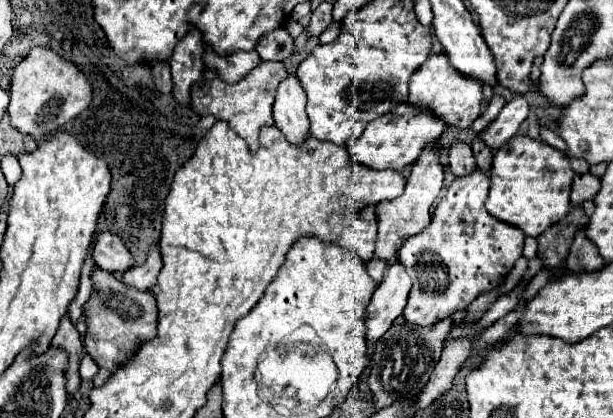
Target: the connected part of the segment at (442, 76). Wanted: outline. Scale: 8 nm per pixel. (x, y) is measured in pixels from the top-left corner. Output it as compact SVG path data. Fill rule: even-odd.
M445 51L431 53L427 57L427 61L411 75L409 99L407 101L411 105L431 109L447 125L469 127L481 113L483 85L477 79L467 79L465 75L459 75L459 71L455 71L455 67L451 67L451 61L447 59Z

